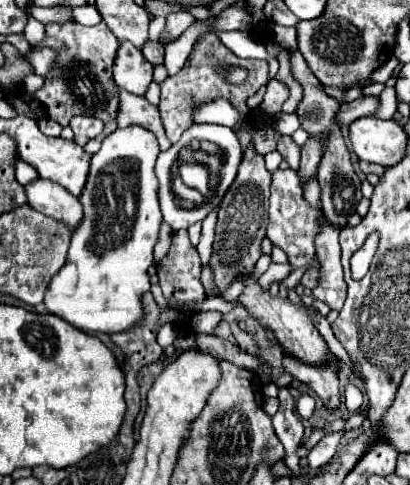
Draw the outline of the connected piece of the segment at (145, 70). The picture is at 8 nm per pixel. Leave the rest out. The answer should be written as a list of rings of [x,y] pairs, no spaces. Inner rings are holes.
[[[125,41],[121,43],[113,65],[113,79],[121,89],[133,95],[145,95],[153,79],[153,67],[137,47]]]

